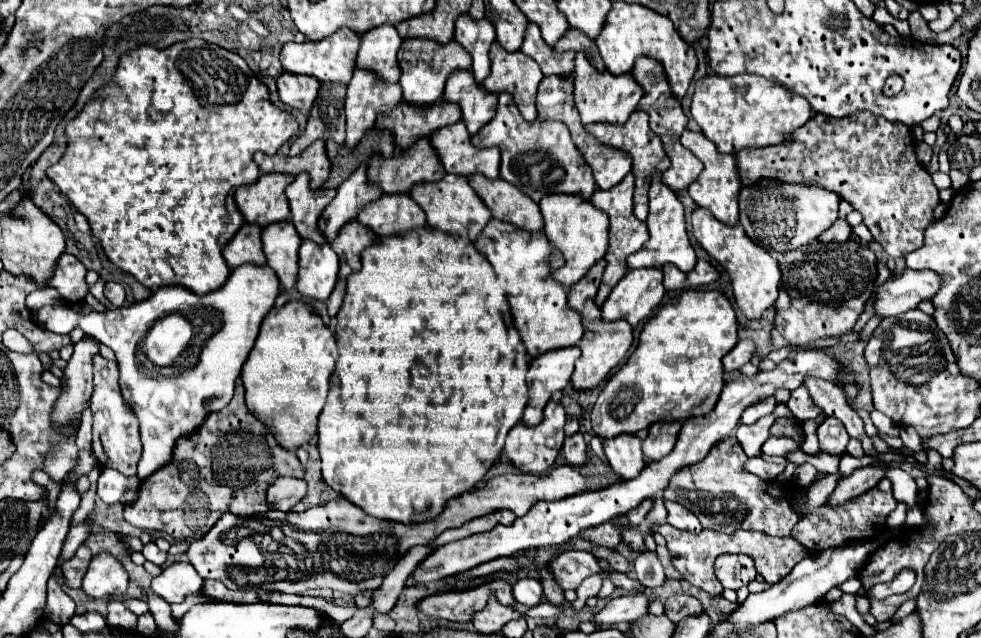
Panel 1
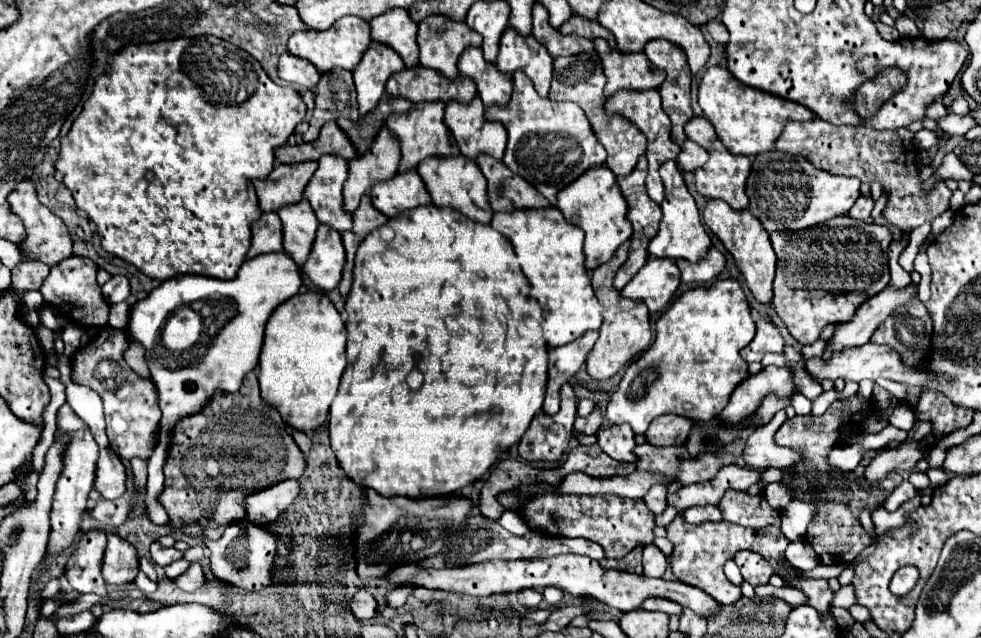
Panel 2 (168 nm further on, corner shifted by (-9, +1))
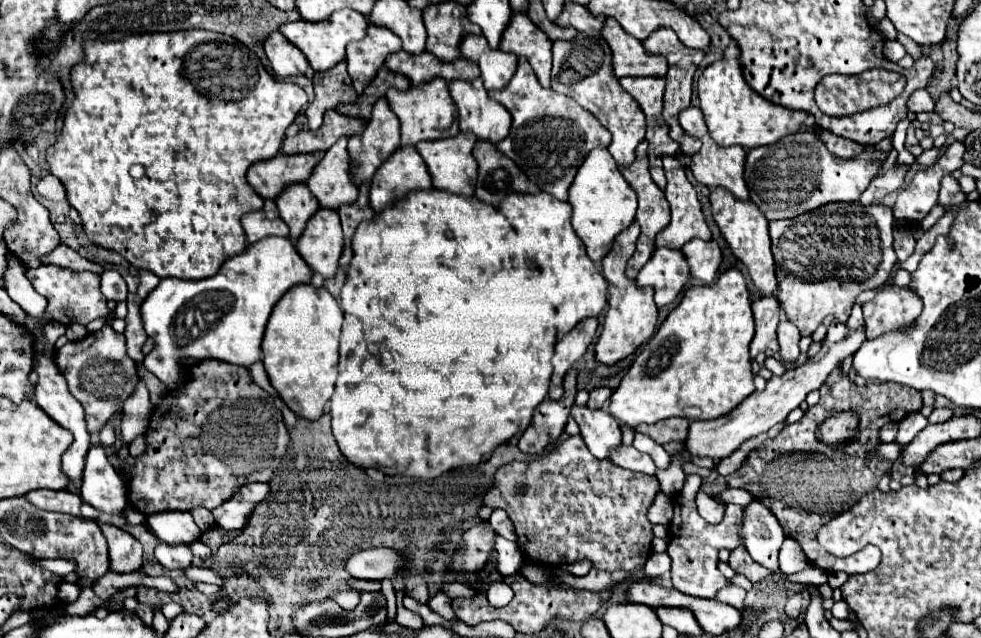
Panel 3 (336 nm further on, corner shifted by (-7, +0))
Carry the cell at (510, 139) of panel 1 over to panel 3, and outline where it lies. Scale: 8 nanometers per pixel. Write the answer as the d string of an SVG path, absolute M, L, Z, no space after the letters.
M524 57L518 59L518 69L512 81L502 91L488 91L488 97L498 101L512 115L512 127L506 139L498 143L498 149L510 157L526 177L538 185L538 189L550 193L558 201L568 199L568 187L572 185L580 163L594 147L608 147L610 133L576 101L540 87Z

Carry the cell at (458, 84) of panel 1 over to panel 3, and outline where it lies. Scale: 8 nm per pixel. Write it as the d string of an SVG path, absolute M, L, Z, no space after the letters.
M466 35L462 41L462 57L474 61L482 71L484 87L504 89L506 83L514 77L518 57L512 53L502 53L500 49L492 51L482 35Z

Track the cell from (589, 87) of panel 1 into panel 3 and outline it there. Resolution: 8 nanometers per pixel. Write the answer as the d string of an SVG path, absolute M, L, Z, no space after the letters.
M608 19L602 37L612 51L612 67L616 79L622 77L664 77L668 65L662 57L648 53L638 39L624 33L614 19Z

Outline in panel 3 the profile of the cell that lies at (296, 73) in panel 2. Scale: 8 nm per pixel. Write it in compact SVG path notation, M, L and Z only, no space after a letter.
M272 33L266 39L266 55L272 63L274 75L278 79L286 79L286 77L296 77L296 75L306 75L308 71L308 61L306 57L302 57L302 51L298 47L294 47L286 37L282 37L282 33Z

